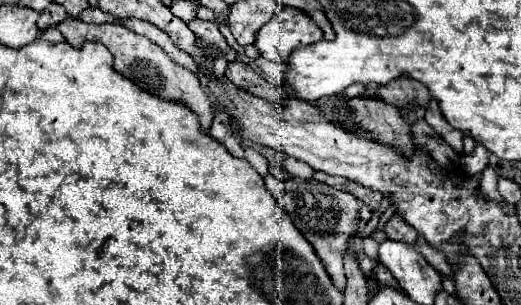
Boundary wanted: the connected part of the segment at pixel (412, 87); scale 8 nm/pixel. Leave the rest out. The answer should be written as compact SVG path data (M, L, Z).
M396 76L396 80L390 80L388 84L378 84L376 92L384 102L392 106L406 106L412 102L426 106L430 100L428 88L410 76Z

